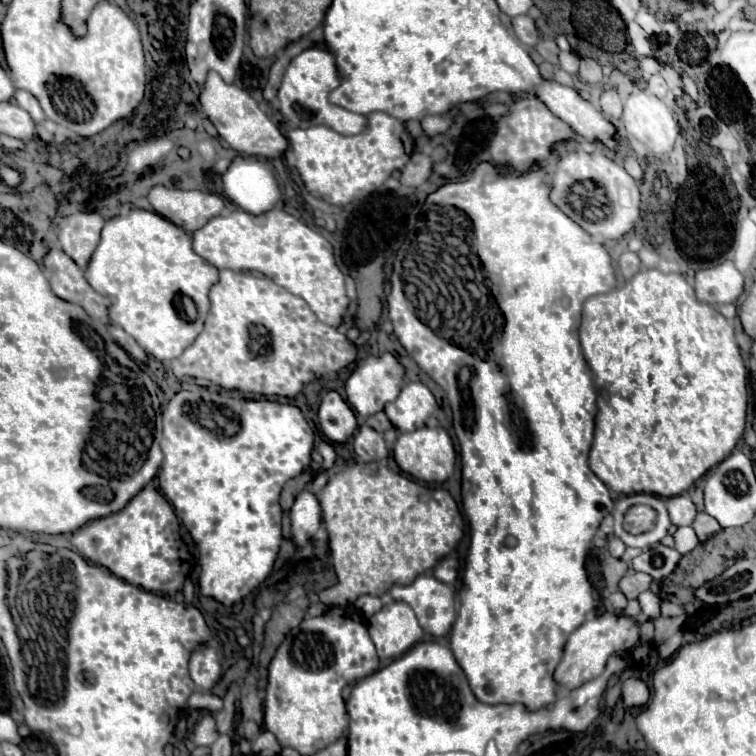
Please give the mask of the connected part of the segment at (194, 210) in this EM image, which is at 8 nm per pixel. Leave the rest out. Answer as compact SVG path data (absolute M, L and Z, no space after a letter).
M154 186L146 198L160 216L174 222L188 234L202 228L212 216L224 210L222 198L202 190L178 190Z

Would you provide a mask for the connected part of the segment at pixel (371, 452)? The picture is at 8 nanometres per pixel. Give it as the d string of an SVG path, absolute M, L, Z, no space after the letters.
M362 424L362 426L358 428L358 432L354 434L354 452L356 452L364 462L382 460L382 458L388 456L386 442L384 442L382 434L376 432L374 428L370 428L368 424Z

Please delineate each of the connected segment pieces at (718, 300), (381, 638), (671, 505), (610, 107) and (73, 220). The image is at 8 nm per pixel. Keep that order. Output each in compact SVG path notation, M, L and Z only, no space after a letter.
M730 260L696 272L696 296L708 304L730 304L744 290L744 276Z
M406 602L384 606L370 618L370 638L380 658L396 658L410 650L422 638L422 628L414 610Z
M680 494L680 496L672 496L664 500L670 512L670 520L676 526L688 526L694 522L696 518L696 506L692 502L692 498L688 494Z
M604 90L600 96L600 108L606 116L610 118L620 118L622 116L622 98L618 96L616 90Z
M76 212L64 226L60 226L60 246L82 270L100 242L100 230L104 222L106 220L98 212Z

